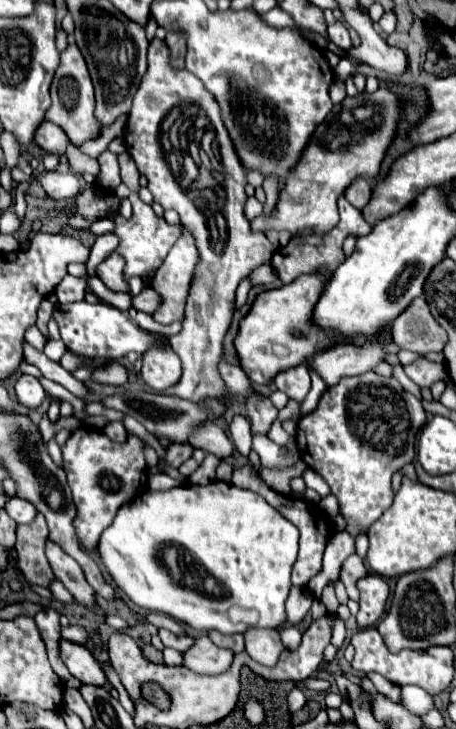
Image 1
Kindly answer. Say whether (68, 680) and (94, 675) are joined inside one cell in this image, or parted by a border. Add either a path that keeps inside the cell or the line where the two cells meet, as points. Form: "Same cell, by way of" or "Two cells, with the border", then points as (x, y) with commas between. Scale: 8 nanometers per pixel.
Two cells, with the border (62, 639), (59, 643), (61, 659), (71, 672), (71, 675), (75, 676), (83, 684)

